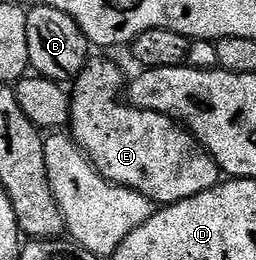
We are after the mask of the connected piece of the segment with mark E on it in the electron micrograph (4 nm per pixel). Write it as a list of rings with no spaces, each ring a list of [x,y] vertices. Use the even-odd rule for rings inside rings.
[[[92,58],[83,67],[83,73],[75,77],[69,132],[112,184],[131,188],[156,205],[176,204],[185,198],[193,198],[205,190],[215,188],[221,183],[221,169],[218,162],[207,153],[207,149],[182,124],[170,120],[165,114],[134,108],[130,102],[125,102],[123,72],[111,60]]]

